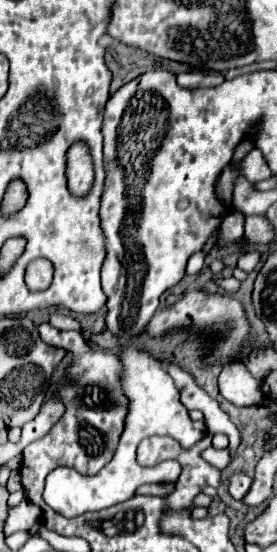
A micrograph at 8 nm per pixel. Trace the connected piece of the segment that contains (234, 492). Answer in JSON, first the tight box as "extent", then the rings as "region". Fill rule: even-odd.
{"extent":[229,474,253,500],"region":[[[235,474],[235,476],[231,478],[231,484],[229,484],[231,496],[233,496],[235,500],[241,500],[241,498],[247,494],[251,482],[253,482],[253,480],[251,480],[247,474]]]}

